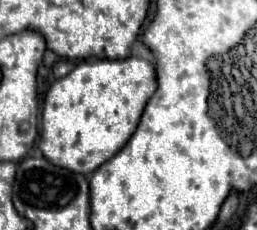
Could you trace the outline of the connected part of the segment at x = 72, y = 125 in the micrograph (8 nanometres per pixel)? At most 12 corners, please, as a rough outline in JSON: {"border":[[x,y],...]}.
{"border":[[85,60],[45,94],[39,150],[91,174],[131,138],[153,64]]}

